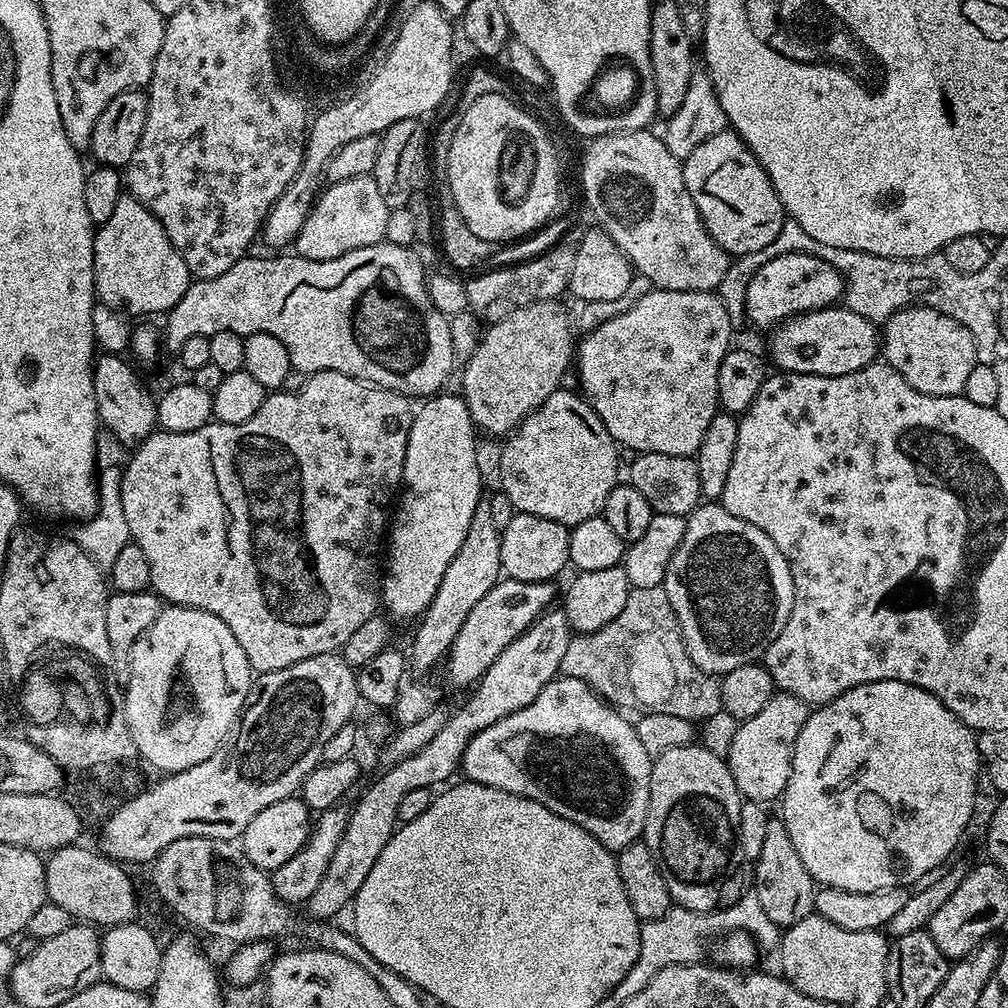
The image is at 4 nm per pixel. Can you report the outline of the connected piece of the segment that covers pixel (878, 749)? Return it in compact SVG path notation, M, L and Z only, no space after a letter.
M879 680L854 686L829 704L821 704L809 711L808 720L802 726L792 751L792 773L782 797L782 819L786 830L790 830L790 842L794 842L798 858L802 858L802 863L806 865L806 870L810 870L817 885L851 892L869 892L879 888L908 888L931 877L937 871L935 868L959 846L972 820L972 811L976 808L976 775L982 772L976 740L977 733L966 727L938 697L918 686L897 680Z

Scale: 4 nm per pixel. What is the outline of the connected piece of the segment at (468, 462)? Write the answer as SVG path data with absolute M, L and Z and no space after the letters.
M437 394L425 399L421 403L424 405L415 409L410 438L406 442L402 491L386 536L386 575L382 580L382 604L388 607L387 615L398 620L415 621L423 616L434 594L438 594L438 586L442 586L442 574L446 574L446 566L450 566L454 554L458 554L458 546L466 542L470 518L474 518L474 510L482 503L480 460L476 457L478 429L472 422L467 402L459 395L444 395Z

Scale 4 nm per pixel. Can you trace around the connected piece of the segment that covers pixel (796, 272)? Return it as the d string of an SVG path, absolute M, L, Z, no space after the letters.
M787 252L763 264L750 278L744 311L749 325L771 329L801 312L835 305L843 295L844 279L830 262L805 252Z

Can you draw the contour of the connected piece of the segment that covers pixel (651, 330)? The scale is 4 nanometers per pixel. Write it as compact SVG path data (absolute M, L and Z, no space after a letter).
M665 288L648 292L642 298L634 302L625 313L620 313L616 317L602 322L591 332L583 333L584 341L577 343L574 348L574 372L579 377L579 391L582 393L588 405L591 406L602 418L606 430L615 438L617 445L621 449L633 448L633 453L657 452L658 454L674 454L675 456L695 457L698 446L706 434L706 428L715 418L718 411L718 372L722 360L729 352L732 343L732 332L734 326L726 314L726 306L720 300L715 291L710 292L671 292Z

